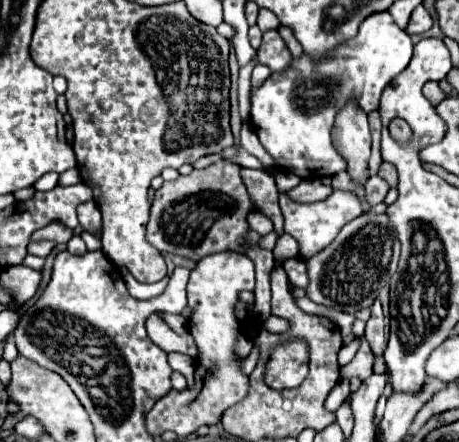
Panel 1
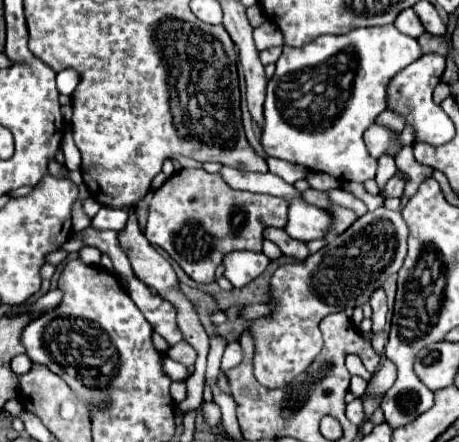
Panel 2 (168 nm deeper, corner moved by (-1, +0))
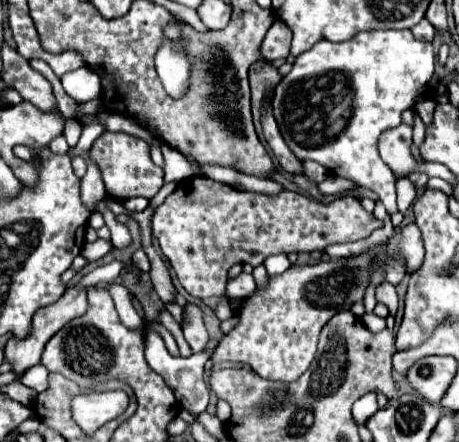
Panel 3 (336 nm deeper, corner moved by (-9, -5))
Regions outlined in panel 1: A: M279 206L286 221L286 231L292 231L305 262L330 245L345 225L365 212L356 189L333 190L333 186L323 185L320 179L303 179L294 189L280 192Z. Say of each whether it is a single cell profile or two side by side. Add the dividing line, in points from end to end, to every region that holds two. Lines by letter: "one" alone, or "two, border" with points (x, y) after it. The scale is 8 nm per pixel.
A: two, border (333, 191), (322, 200), (315, 201), (297, 201), (284, 194)

